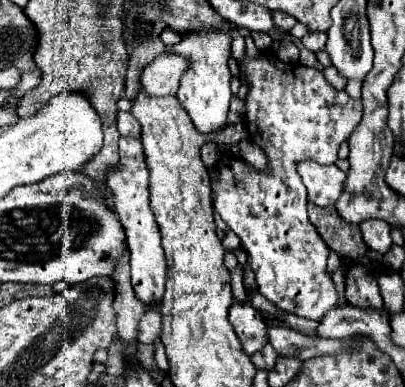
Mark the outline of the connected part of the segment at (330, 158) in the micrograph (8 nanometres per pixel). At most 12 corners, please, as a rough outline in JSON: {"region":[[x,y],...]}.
{"region":[[238,60],[268,164],[208,168],[260,294],[322,320],[330,250],[300,160],[334,164],[362,104],[320,70]]}

